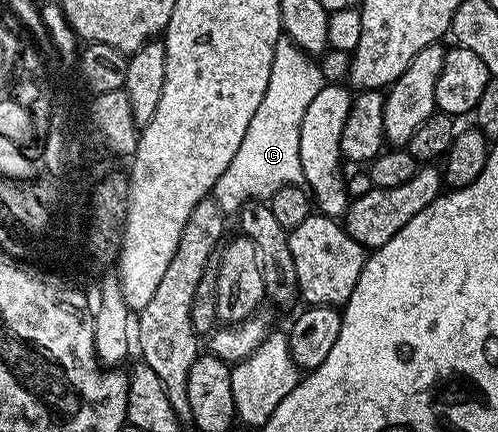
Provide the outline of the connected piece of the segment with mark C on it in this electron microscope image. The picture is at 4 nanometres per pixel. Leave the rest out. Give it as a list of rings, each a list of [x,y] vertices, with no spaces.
[[[283,35],[276,43],[267,93],[259,103],[243,142],[211,192],[222,212],[236,214],[245,203],[267,201],[279,189],[300,186],[304,180],[299,160],[301,121],[313,98],[321,91],[325,78],[312,58]]]

